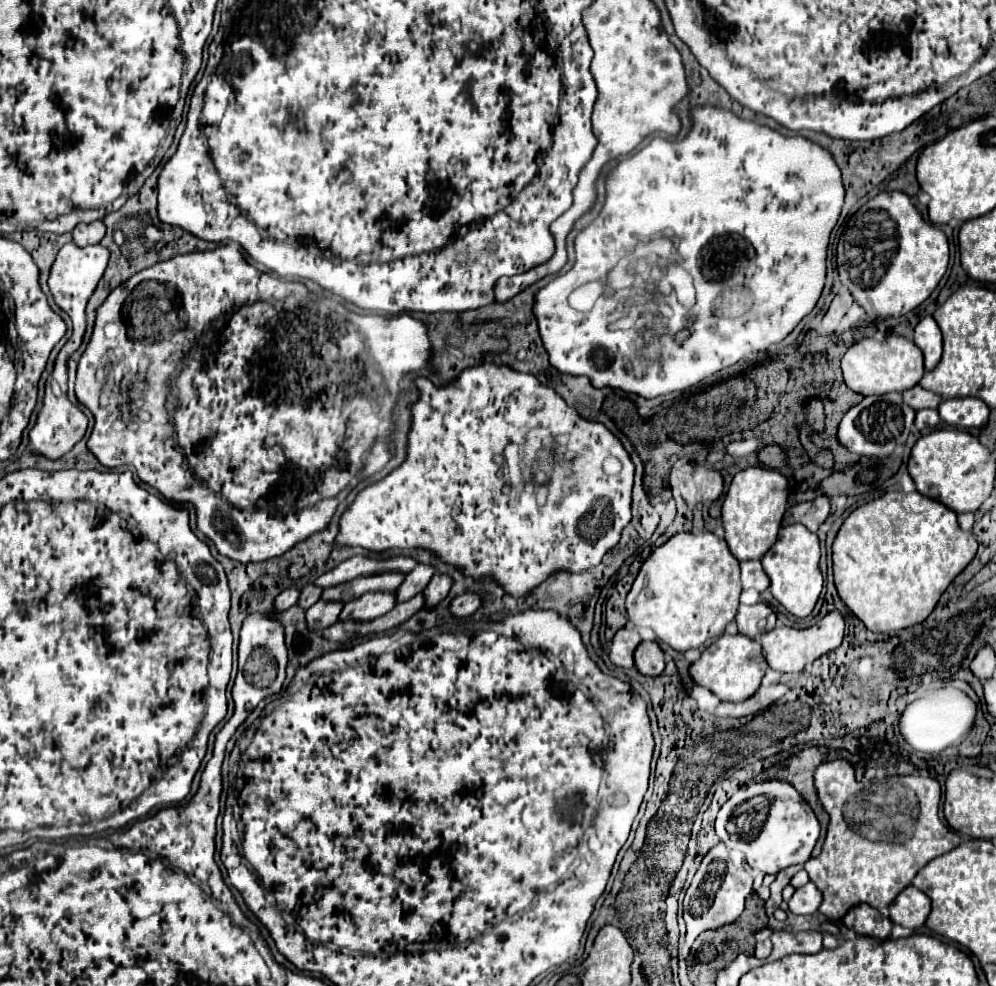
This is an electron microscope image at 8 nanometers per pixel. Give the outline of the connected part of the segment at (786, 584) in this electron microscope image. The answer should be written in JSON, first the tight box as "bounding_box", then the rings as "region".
{"bounding_box":[762,525,822,617],"region":[[[802,525],[782,527],[778,533],[778,541],[772,549],[762,557],[762,565],[766,575],[770,577],[772,595],[796,617],[808,617],[818,603],[822,593],[822,573],[818,569],[820,563],[820,541],[818,535],[806,531]]]}

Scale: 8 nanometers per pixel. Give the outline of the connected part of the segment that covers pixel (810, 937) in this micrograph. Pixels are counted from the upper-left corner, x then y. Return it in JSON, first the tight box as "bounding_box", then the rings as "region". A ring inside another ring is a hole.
{"bounding_box":[766,931,822,961],"region":[[[798,931],[798,933],[774,933],[772,955],[766,961],[778,961],[792,953],[818,953],[822,949],[820,931]]]}

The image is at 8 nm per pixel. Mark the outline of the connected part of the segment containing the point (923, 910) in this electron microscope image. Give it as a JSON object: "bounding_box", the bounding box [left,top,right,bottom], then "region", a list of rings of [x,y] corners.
{"bounding_box":[890,887,932,929],"region":[[[906,887],[894,903],[890,903],[890,919],[902,927],[918,929],[924,925],[932,911],[930,899],[916,887]]]}

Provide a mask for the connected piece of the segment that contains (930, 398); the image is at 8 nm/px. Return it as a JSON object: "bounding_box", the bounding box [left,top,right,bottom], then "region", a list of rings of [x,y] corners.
{"bounding_box":[904,385,936,411],"region":[[[920,385],[904,391],[904,403],[910,405],[910,407],[914,407],[916,411],[926,409],[926,407],[936,407],[936,405],[934,405],[934,393],[922,389]]]}

